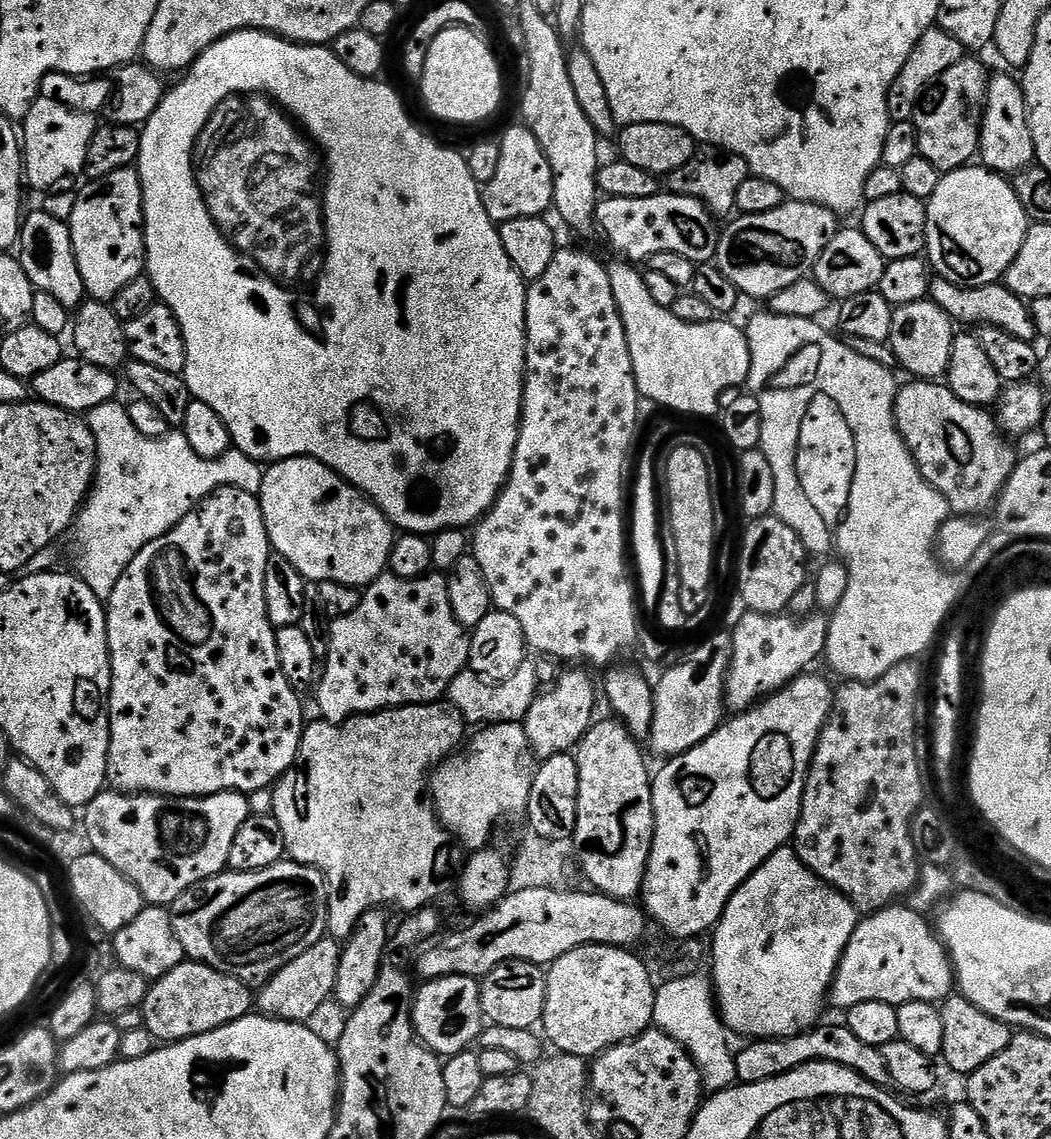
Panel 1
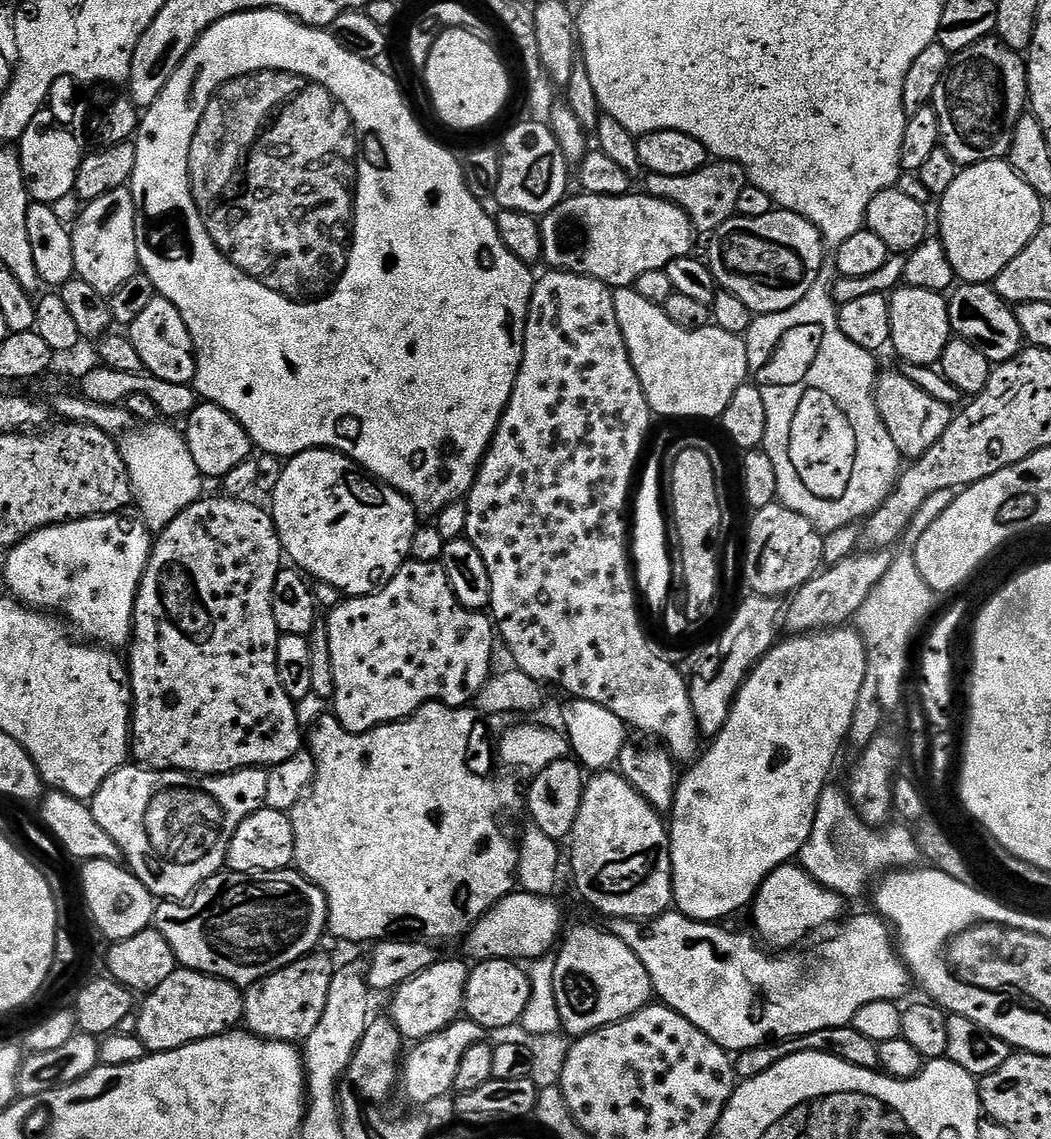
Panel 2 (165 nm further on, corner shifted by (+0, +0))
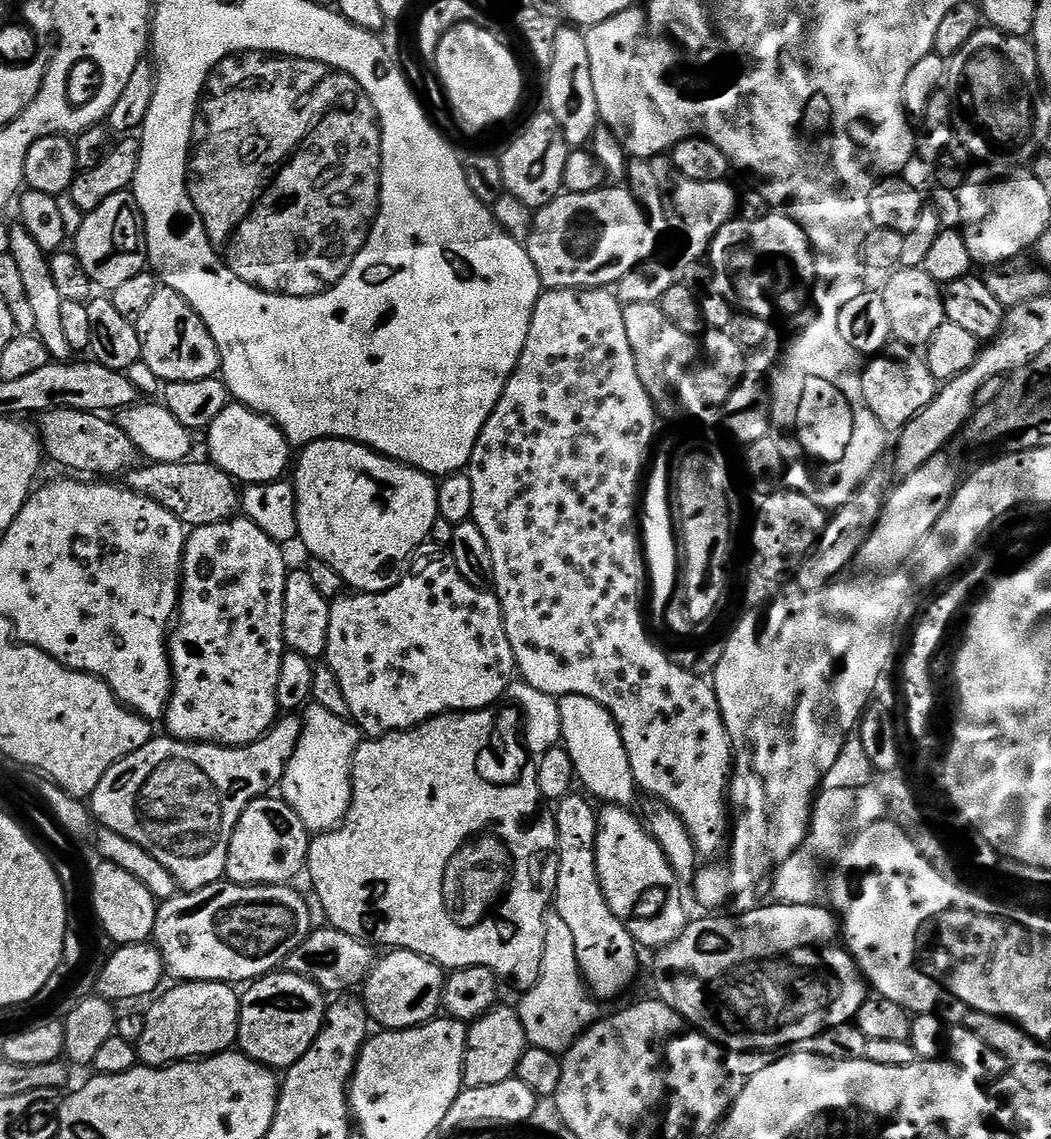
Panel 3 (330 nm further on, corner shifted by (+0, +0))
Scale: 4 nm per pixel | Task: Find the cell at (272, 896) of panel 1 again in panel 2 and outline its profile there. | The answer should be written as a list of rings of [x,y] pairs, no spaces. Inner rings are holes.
[[[221,870],[201,884],[187,902],[164,900],[157,903],[154,926],[162,938],[170,942],[170,950],[174,950],[179,967],[205,972],[207,976],[229,980],[237,986],[247,986],[309,955],[319,945],[316,943],[320,935],[325,935],[327,923],[328,903],[322,890],[314,887],[299,872],[285,870],[253,874]]]

